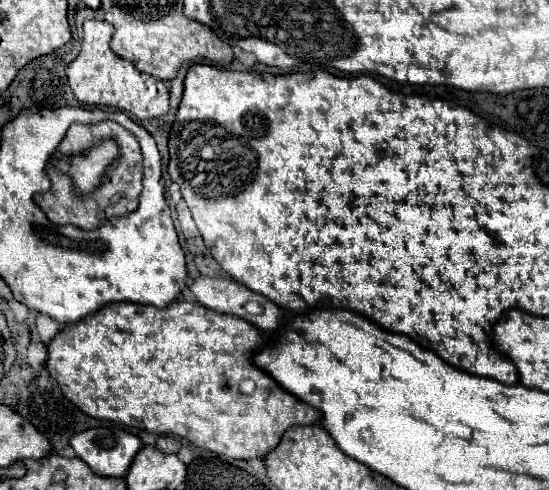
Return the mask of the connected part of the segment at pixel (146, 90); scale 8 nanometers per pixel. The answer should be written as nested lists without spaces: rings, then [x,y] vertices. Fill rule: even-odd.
[[[85,20],[83,24],[81,54],[69,64],[67,78],[75,98],[85,106],[111,106],[127,116],[143,122],[151,118],[161,118],[169,112],[169,88],[159,78],[139,72],[129,60],[119,58],[109,42],[113,36],[113,26],[105,20]]]

